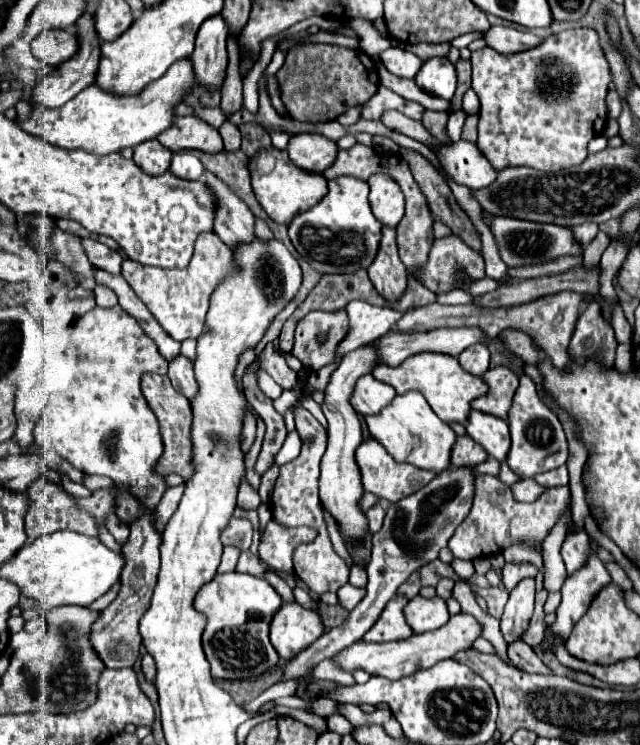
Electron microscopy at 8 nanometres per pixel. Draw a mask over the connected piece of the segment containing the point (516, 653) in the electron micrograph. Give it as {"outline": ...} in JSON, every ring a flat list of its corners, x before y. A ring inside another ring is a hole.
{"outline":[[518,640,516,644,510,644,510,646,508,646,508,658,510,658,518,668,522,668,522,670,526,670,526,672,552,674,552,670,546,668,546,666,542,664,542,660,534,654,534,650,532,650,526,642,522,642,522,640]]}

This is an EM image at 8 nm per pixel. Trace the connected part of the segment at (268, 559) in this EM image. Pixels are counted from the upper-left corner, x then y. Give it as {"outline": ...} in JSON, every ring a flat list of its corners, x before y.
{"outline":[[274,520,268,522,264,538,260,542,260,558,276,570,292,570,292,552,296,544,314,540,314,528,300,526,300,528,284,528,278,526]]}

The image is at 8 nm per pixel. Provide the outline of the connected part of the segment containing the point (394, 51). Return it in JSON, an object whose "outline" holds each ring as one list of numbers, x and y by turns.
{"outline":[[400,46,384,50,380,54,380,62,386,66,386,70,390,74,402,76,402,78,414,78,416,72,420,70,420,64,422,64,422,60,416,54,404,50]]}

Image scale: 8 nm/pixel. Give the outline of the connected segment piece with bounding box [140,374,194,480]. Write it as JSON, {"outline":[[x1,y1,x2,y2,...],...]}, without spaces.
{"outline":[[144,374,142,382,140,382,144,400,148,402,150,410,154,412,154,416,160,422,160,432,162,432,162,440,164,440,164,456,160,458,160,464,156,466,156,472,160,474,180,474,184,480,188,480,194,474,194,466,192,466,192,438,190,438,190,426,192,426,192,410,188,400,184,400,184,396,180,396,172,384,168,382,168,376,160,376,160,374]]}

